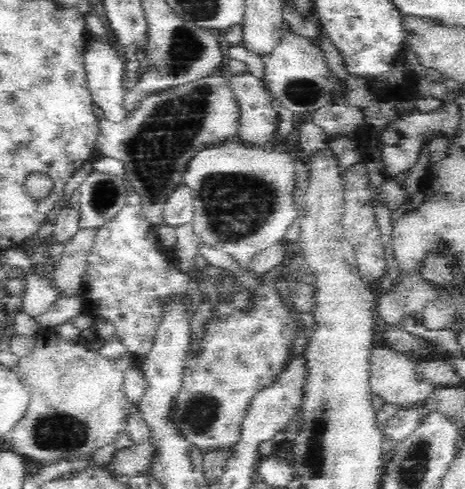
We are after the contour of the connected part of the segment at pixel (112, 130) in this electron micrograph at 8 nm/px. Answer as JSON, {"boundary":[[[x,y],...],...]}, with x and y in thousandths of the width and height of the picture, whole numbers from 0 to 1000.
{"boundary":[[[482,147],[449,155],[422,168],[381,176],[357,186],[329,188],[312,196],[267,247],[249,252],[217,239],[213,245],[209,301],[222,319],[232,319],[262,331],[271,358],[267,370],[275,384],[292,393],[301,407],[299,423],[314,448],[331,462],[351,456],[351,423],[363,399],[378,382],[394,376],[396,360],[406,346],[409,329],[426,313],[447,307],[467,292],[512,278],[514,217],[490,172]]]}

